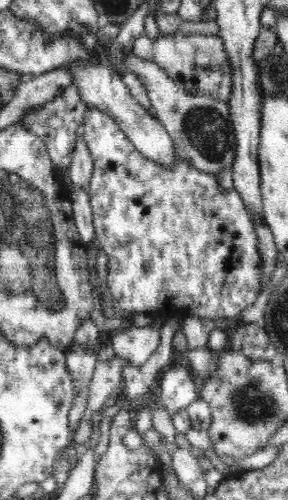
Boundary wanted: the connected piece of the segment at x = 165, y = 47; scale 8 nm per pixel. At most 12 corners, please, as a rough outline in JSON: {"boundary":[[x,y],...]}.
{"boundary":[[141,36],[133,53],[189,94],[230,100],[219,36]]}

